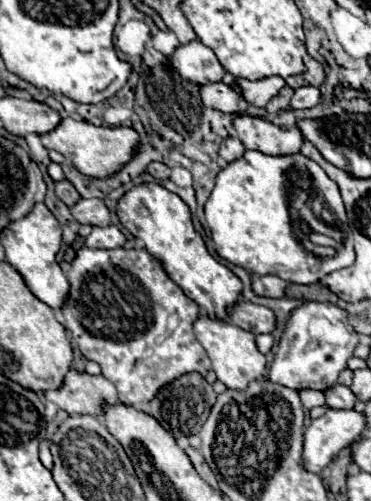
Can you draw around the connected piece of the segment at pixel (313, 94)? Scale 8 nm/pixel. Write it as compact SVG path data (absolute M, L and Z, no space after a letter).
M300 87L300 89L296 89L290 107L292 109L308 109L308 107L314 107L318 101L320 101L318 87Z

